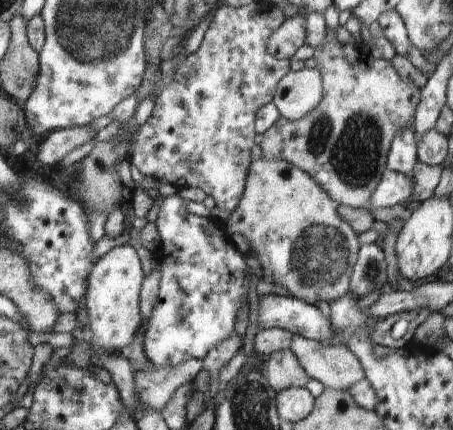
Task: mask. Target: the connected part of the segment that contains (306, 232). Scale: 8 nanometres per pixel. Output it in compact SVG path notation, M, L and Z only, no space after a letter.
M282 159L251 162L247 170L246 184L238 206L226 222L229 234L239 234L248 241L250 252L254 254L262 268L263 281L279 283L293 298L304 301L332 301L350 293L352 268L358 257L361 243L353 228L337 213L339 204L323 191L317 183L298 167Z

